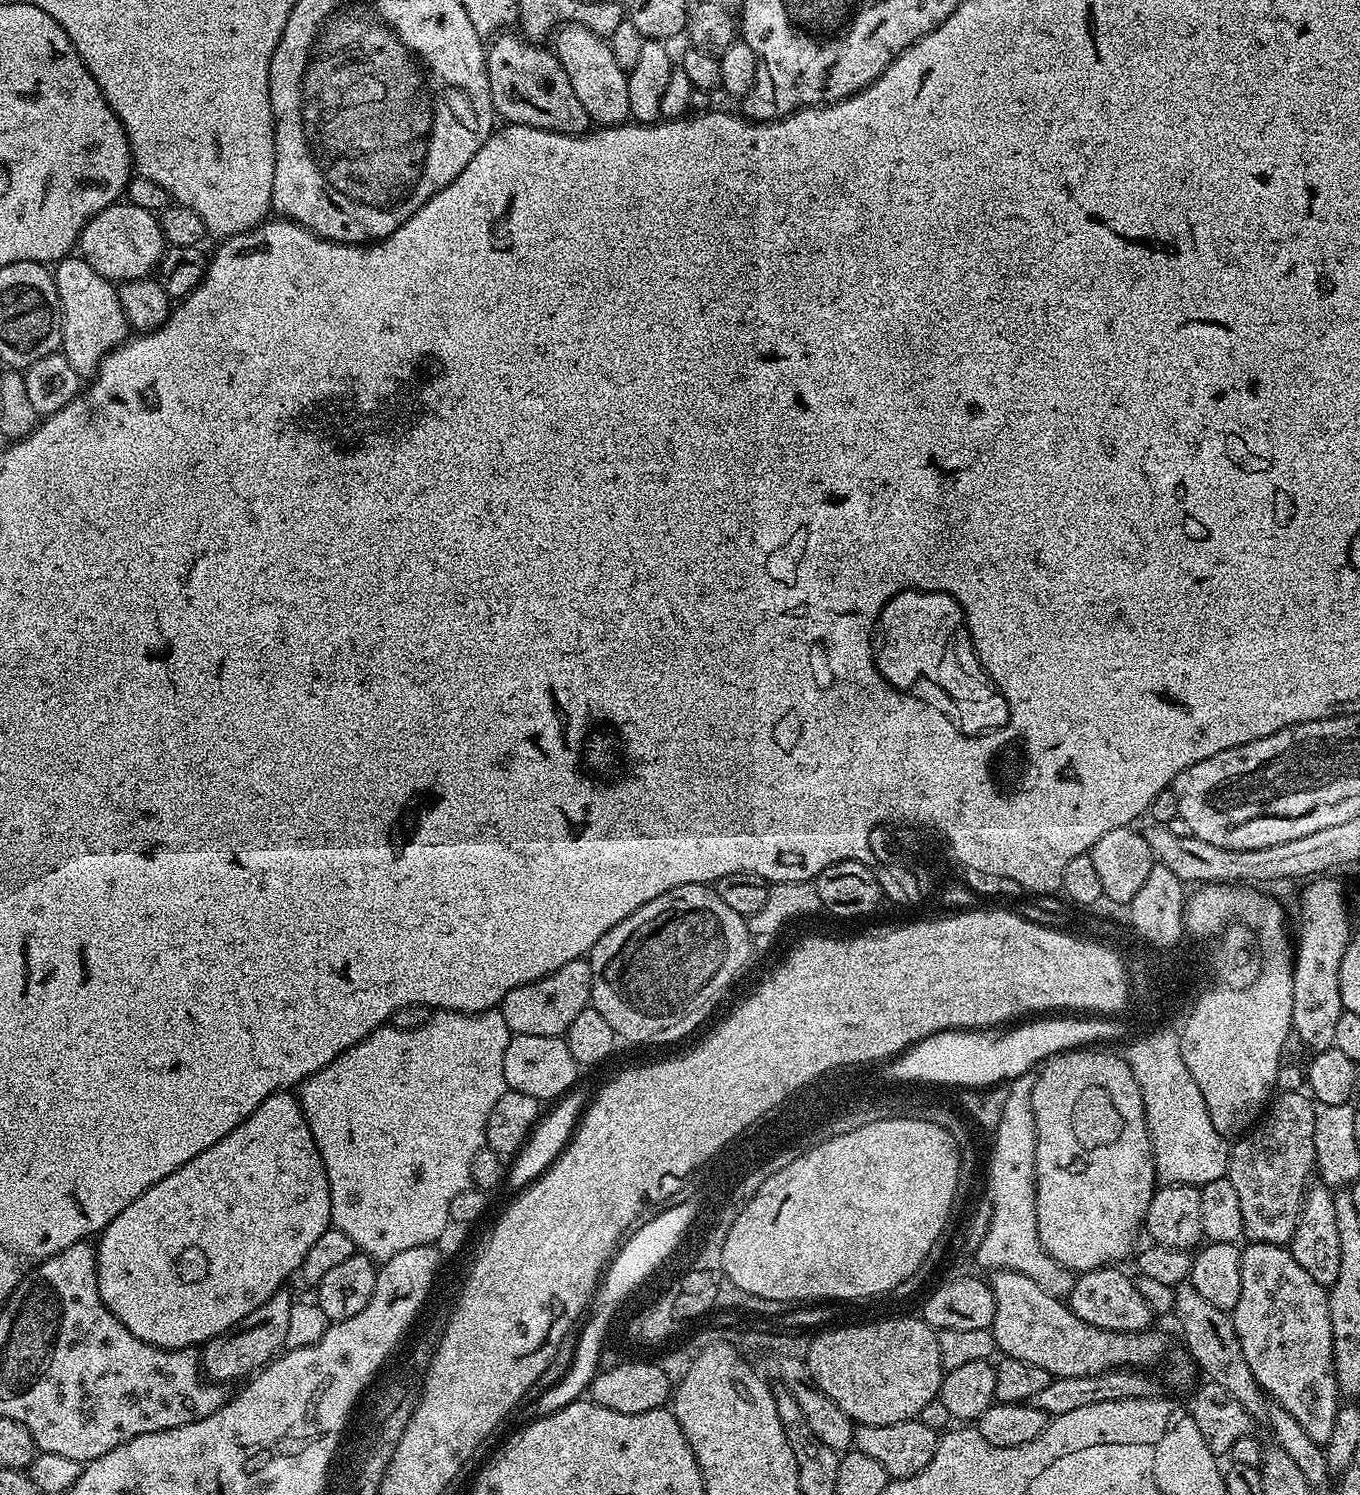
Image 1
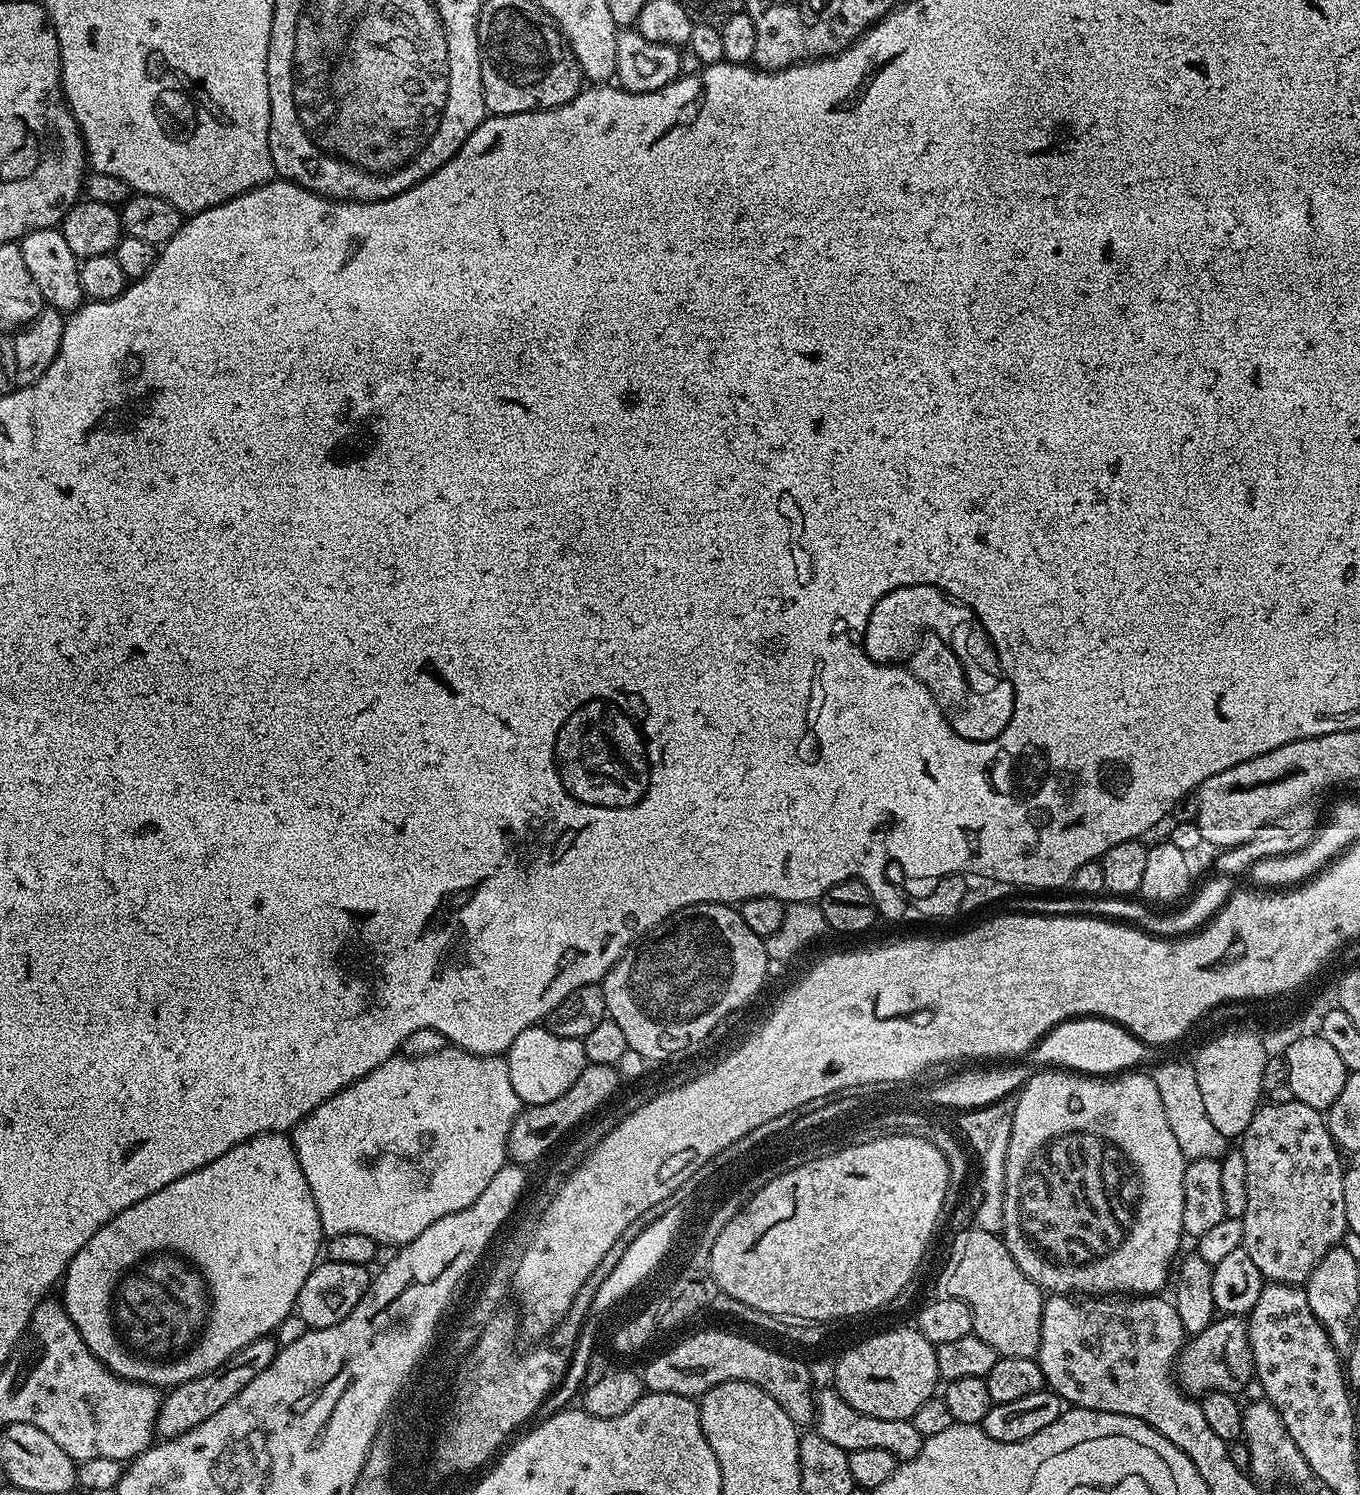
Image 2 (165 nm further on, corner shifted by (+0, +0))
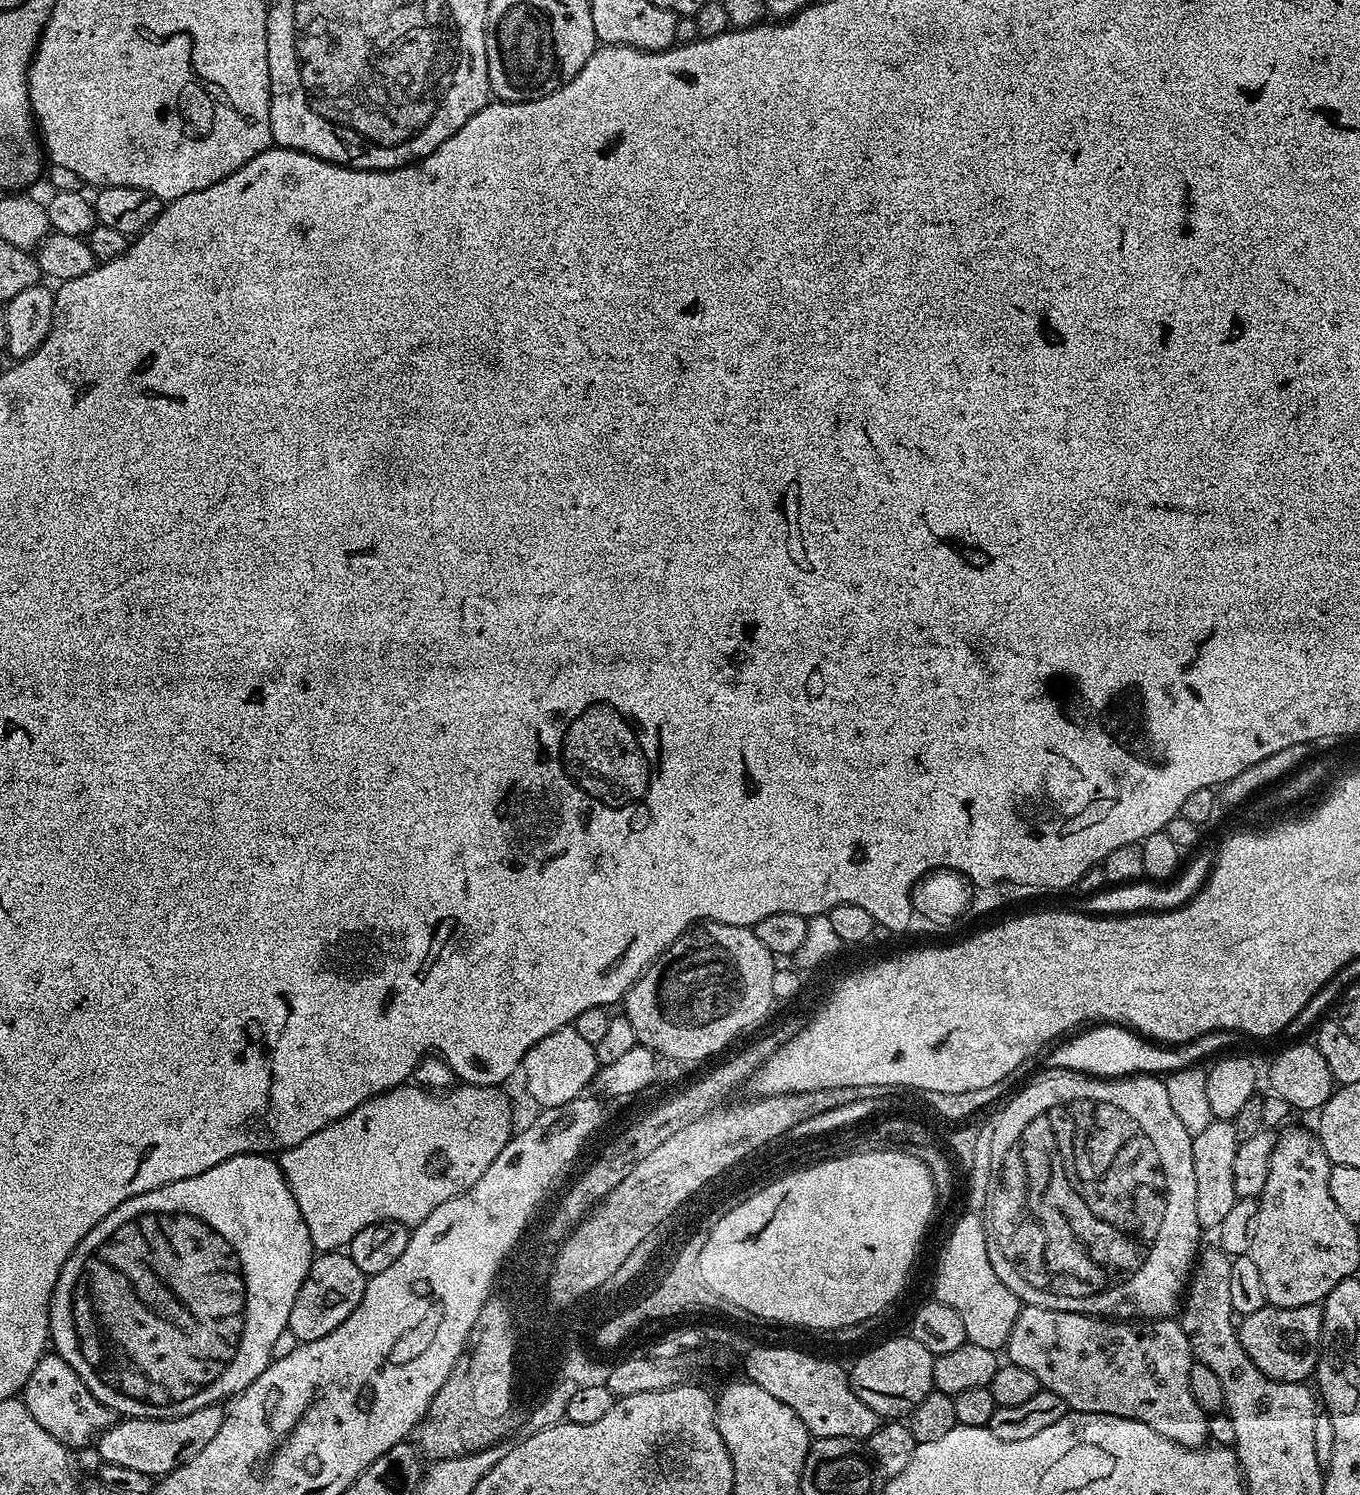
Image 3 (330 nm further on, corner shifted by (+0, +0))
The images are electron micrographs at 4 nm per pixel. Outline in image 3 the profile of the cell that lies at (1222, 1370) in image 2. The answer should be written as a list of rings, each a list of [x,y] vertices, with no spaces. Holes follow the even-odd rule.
[[[1320,1304],[1298,1306],[1297,1308],[1274,1308],[1266,1306],[1262,1310],[1254,1310],[1254,1314],[1243,1317],[1238,1324],[1238,1335],[1242,1350],[1271,1380],[1290,1382],[1291,1384],[1305,1383],[1315,1373],[1316,1363],[1320,1357],[1320,1335],[1322,1334],[1322,1307]]]

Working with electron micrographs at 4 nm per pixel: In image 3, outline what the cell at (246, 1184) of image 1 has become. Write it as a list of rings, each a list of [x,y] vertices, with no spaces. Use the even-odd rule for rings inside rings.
[[[259,1152],[226,1158],[226,1162],[218,1162],[218,1166],[210,1166],[210,1170],[202,1170],[202,1174],[194,1174],[194,1178],[182,1178],[178,1182],[170,1182],[158,1190],[150,1190],[146,1194],[138,1194],[134,1198],[122,1202],[122,1206],[110,1210],[110,1214],[106,1214],[106,1218],[102,1218],[102,1222],[98,1222],[98,1226],[94,1226],[94,1230],[90,1230],[90,1234],[86,1234],[86,1238],[82,1238],[82,1242],[78,1242],[78,1246],[62,1266],[62,1274],[58,1274],[58,1282],[52,1291],[52,1301],[48,1307],[50,1344],[55,1355],[61,1356],[74,1370],[74,1374],[78,1374],[78,1378],[82,1378],[82,1382],[86,1382],[90,1394],[94,1394],[94,1398],[98,1398],[98,1402],[105,1404],[114,1414],[133,1420],[138,1418],[165,1420],[166,1418],[178,1418],[182,1414],[194,1414],[194,1410],[202,1410],[202,1406],[228,1402],[239,1396],[240,1392],[246,1390],[246,1386],[250,1386],[250,1382],[254,1382],[254,1378],[258,1378],[258,1374],[262,1374],[262,1370],[266,1370],[269,1364],[272,1363],[274,1341],[278,1339],[278,1334],[288,1331],[290,1310],[294,1310],[294,1298],[298,1298],[298,1290],[302,1290],[302,1282],[306,1282],[306,1274],[310,1270],[313,1259],[314,1249],[310,1238],[310,1230],[302,1218],[302,1210],[298,1210],[298,1202],[294,1202],[294,1194],[286,1182],[284,1171],[281,1170],[279,1163],[271,1155]]]

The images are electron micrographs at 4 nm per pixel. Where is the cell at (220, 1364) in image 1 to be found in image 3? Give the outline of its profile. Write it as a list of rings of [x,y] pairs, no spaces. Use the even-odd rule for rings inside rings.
[[[220,1404],[202,1406],[194,1414],[182,1414],[178,1418],[155,1420],[154,1418],[121,1419],[113,1423],[95,1441],[94,1449],[103,1463],[114,1466],[131,1466],[142,1474],[159,1478],[173,1472],[178,1466],[190,1462],[198,1450],[202,1450],[218,1434],[226,1412]]]

